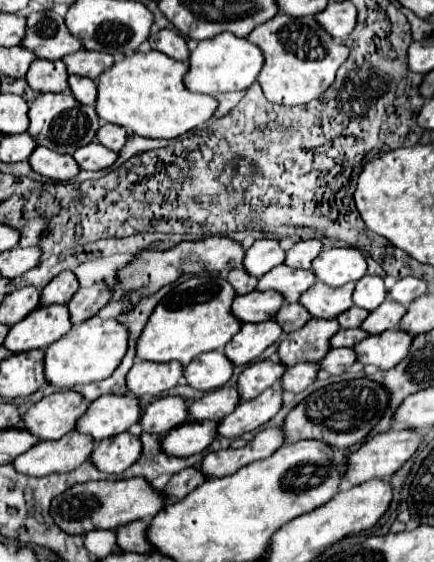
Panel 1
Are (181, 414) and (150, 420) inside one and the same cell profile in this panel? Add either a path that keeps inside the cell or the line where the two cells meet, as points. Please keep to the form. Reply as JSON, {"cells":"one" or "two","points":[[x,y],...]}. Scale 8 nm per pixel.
{"cells":"one","points":[[164,418]]}

